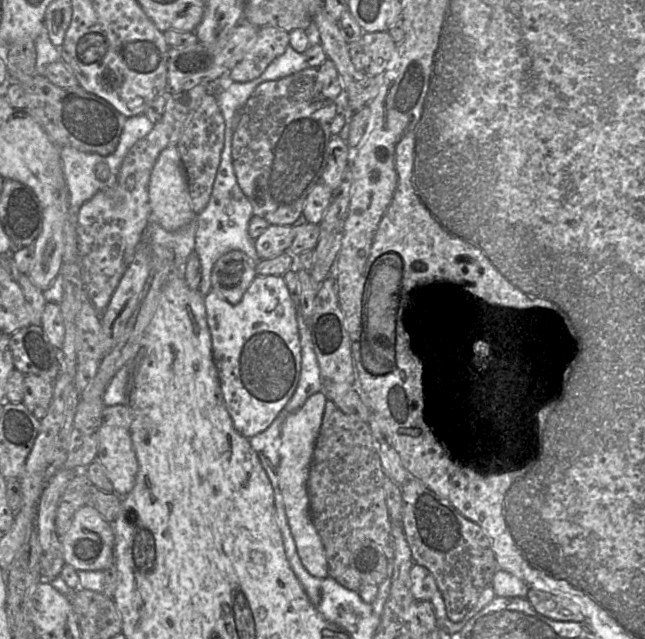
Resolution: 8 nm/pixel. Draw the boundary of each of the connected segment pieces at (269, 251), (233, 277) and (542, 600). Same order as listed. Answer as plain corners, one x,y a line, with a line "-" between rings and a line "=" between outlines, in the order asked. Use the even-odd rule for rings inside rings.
269,225
256,239
255,249
260,259
275,257
285,252
292,244
294,231
292,225
=
231,250
221,255
212,267
211,290
236,305
256,276
255,262
240,250
=
530,587
526,598
538,613
550,619
575,622
583,620
582,614
573,602
551,592

